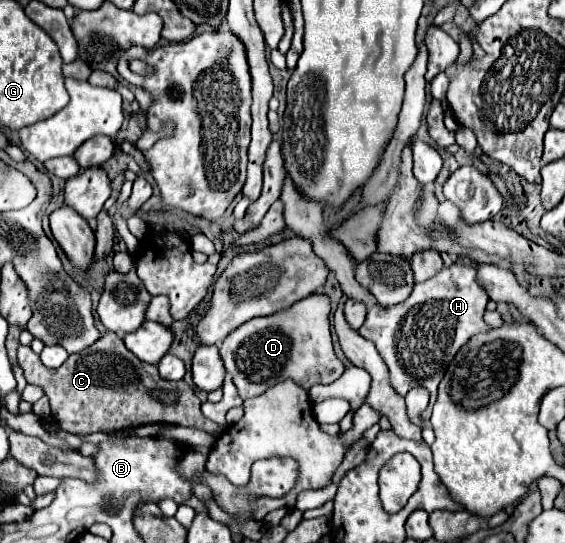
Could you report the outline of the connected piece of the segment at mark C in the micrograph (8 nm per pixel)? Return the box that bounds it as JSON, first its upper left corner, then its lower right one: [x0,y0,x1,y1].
[17,333,223,435]

